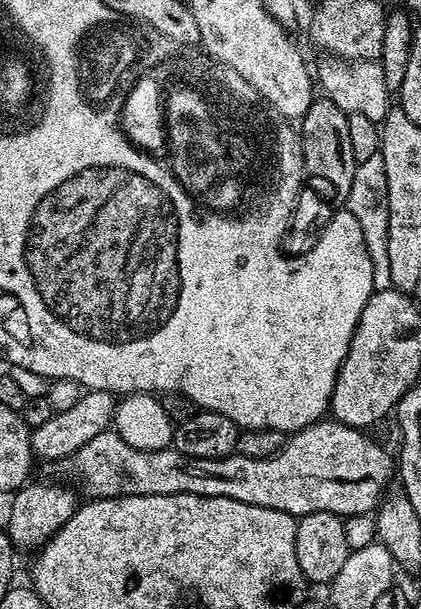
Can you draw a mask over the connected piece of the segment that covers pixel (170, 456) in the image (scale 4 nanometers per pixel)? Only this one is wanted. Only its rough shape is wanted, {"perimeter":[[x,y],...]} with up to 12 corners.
{"perimeter":[[321,418],[270,458],[138,450],[71,461],[85,497],[221,496],[297,518],[375,513],[394,456]]}

